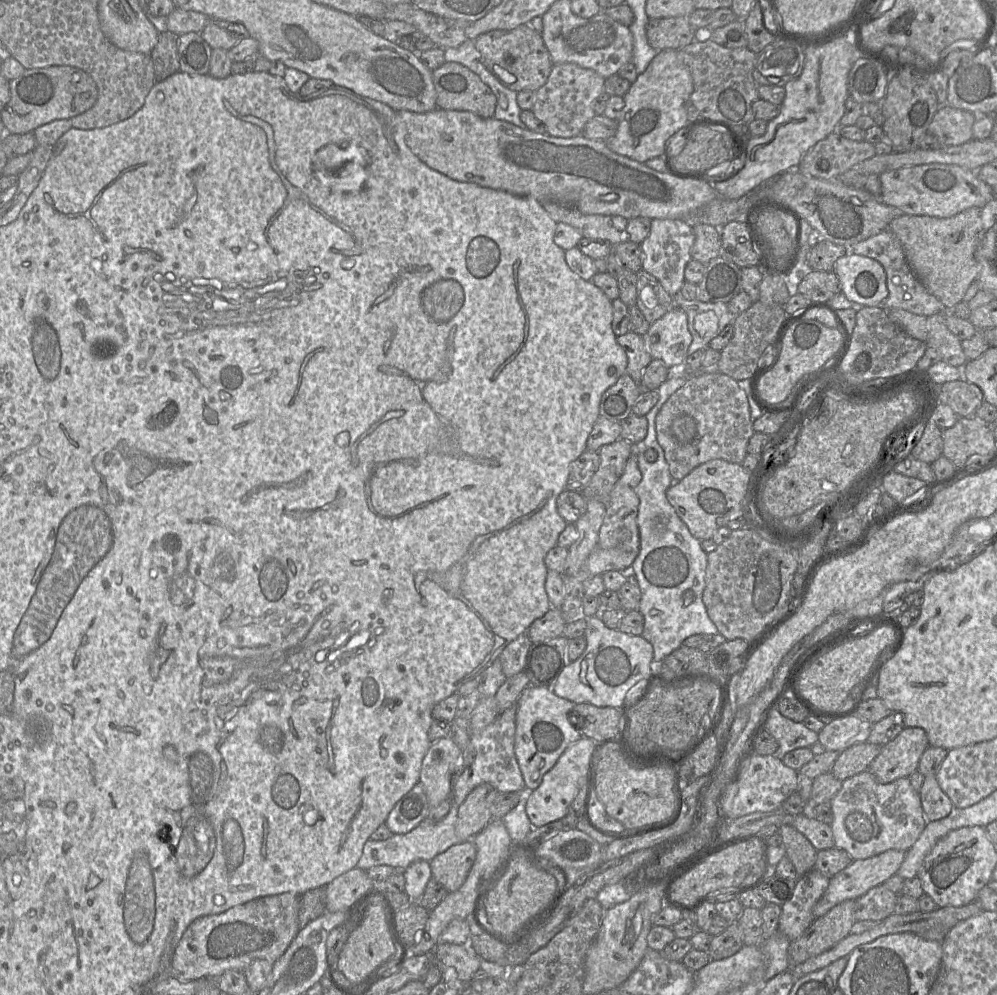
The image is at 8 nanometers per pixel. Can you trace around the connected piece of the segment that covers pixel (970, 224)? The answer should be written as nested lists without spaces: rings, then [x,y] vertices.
[[[972,207],[950,218],[904,214],[894,218],[889,224],[888,229],[899,240],[911,270],[925,289],[942,302],[944,309],[953,309],[961,302],[965,292],[978,276],[977,248],[981,231],[980,211],[981,208]]]

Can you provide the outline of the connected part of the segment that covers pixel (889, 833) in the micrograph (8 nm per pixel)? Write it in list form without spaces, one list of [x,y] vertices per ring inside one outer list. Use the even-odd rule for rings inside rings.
[[[869,770],[842,781],[841,789],[831,799],[830,806],[834,847],[845,850],[853,860],[867,859],[891,849],[907,852],[928,822],[919,793],[909,778],[884,784],[878,782]]]

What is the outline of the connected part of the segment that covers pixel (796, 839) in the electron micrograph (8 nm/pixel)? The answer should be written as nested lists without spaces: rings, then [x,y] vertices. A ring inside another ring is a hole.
[[[792,826],[779,827],[786,857],[794,865],[798,876],[804,876],[814,869],[817,850],[811,842]]]

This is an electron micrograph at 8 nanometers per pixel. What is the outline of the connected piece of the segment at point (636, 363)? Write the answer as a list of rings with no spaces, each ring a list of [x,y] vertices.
[[[628,331],[617,336],[616,340],[627,355],[626,373],[632,377],[637,385],[640,385],[643,371],[653,359],[646,348],[644,337]]]

